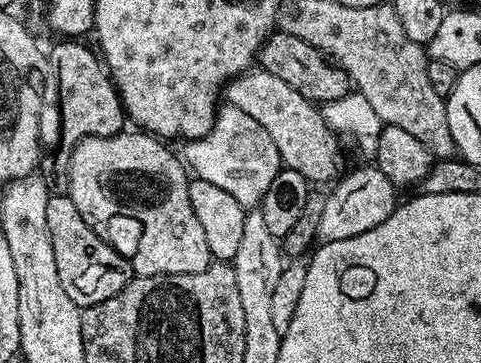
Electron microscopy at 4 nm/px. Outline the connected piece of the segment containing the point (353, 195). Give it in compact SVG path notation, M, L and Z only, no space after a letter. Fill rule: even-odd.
M373 164L362 166L359 170L343 173L333 183L332 189L326 194L324 212L320 212L320 228L318 242L335 242L348 240L348 236L360 236L360 232L368 232L368 228L376 228L376 224L384 224L388 216L392 216L396 205L396 188L384 172L380 172Z

